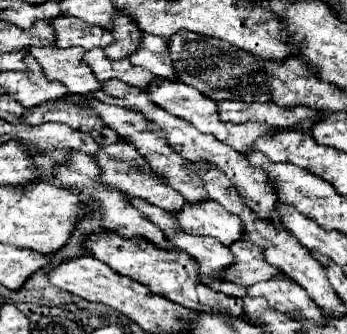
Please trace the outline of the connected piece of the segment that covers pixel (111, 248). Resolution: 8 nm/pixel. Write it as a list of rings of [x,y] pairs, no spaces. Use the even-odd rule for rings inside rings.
[[[104,232],[104,234],[92,234],[84,240],[84,246],[88,252],[108,264],[112,270],[116,270],[122,276],[130,276],[132,280],[148,286],[154,294],[160,294],[184,308],[206,312],[206,314],[224,314],[232,318],[244,318],[244,308],[240,298],[226,296],[220,292],[214,292],[200,280],[196,260],[188,256],[182,250],[160,250],[154,244],[142,240],[142,238],[124,238],[116,232]]]

